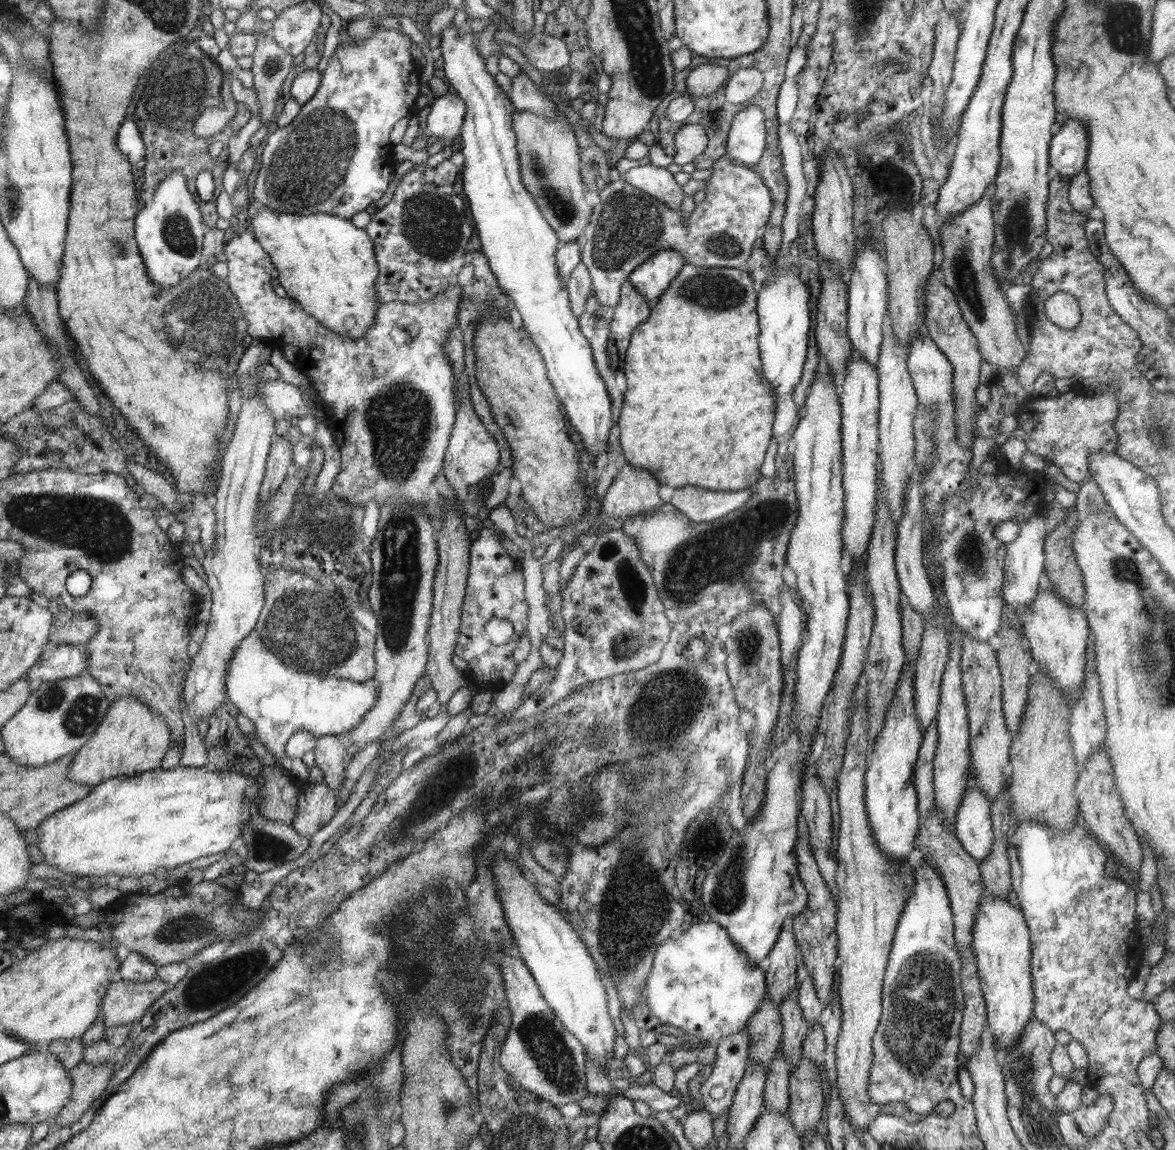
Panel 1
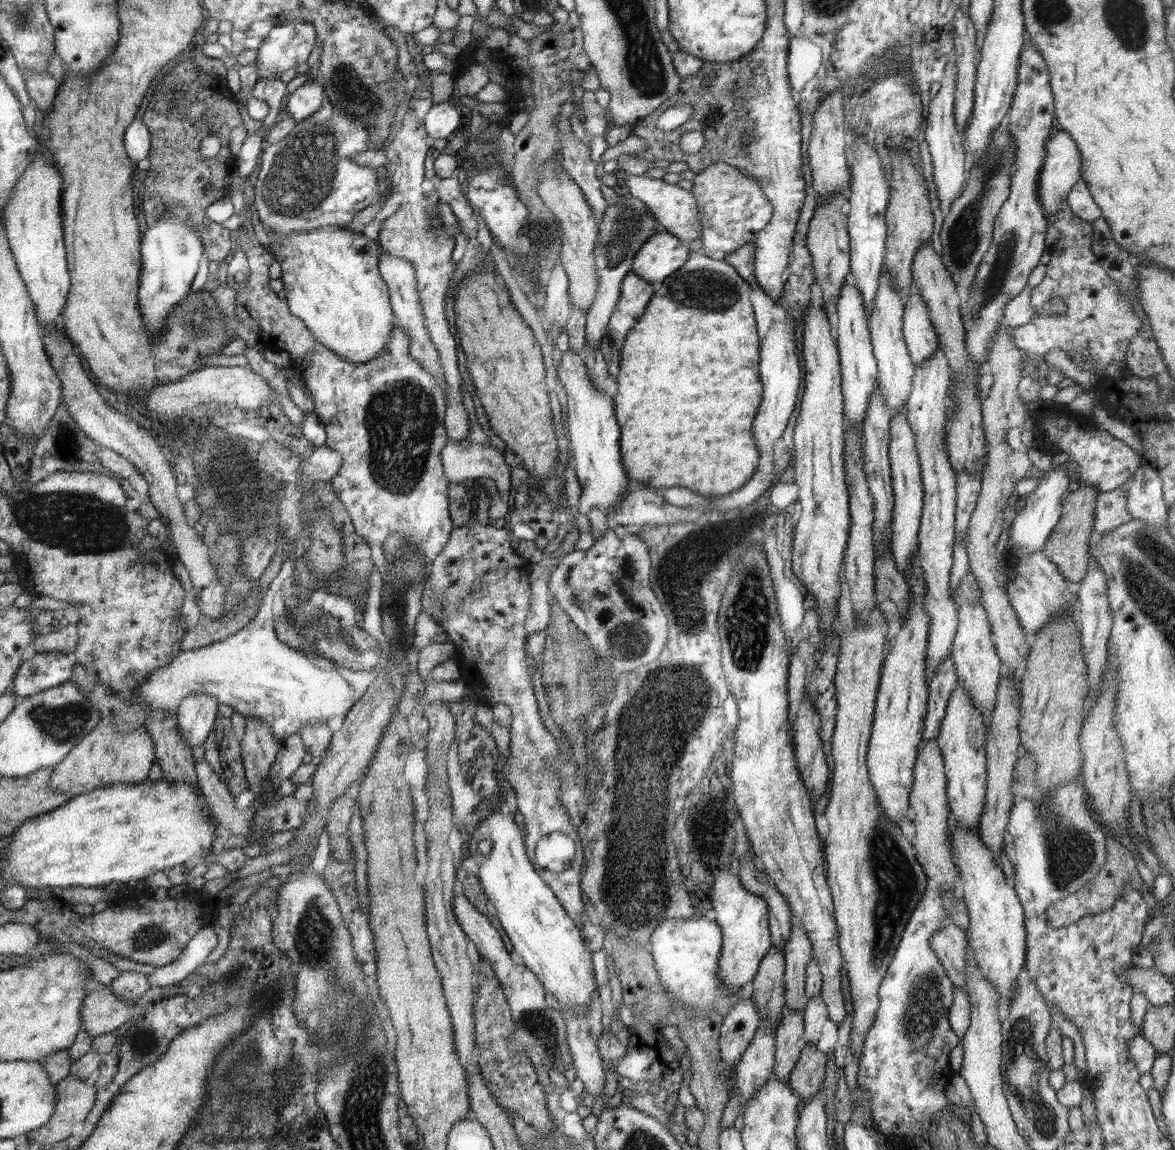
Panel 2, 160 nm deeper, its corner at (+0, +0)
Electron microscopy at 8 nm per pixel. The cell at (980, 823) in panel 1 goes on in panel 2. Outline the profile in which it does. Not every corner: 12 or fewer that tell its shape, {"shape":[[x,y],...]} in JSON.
{"shape":[[960,684],[936,738],[956,825],[978,829],[987,726]]}

